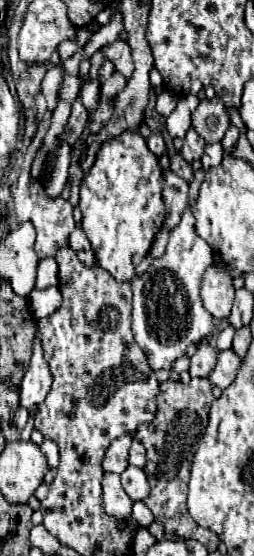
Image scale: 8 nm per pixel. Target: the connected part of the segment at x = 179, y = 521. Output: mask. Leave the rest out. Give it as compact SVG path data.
M194 377L190 383L168 379L160 383L160 391L156 399L158 399L158 411L154 421L140 425L134 433L134 437L146 447L148 453L146 455L148 463L144 467L144 473L150 483L150 495L144 503L154 513L156 523L164 527L166 537L176 535L180 539L192 539L198 525L186 509L186 493L188 493L186 489L190 479L192 457L208 425L210 403L214 399L212 385L208 379L200 379L200 377Z

